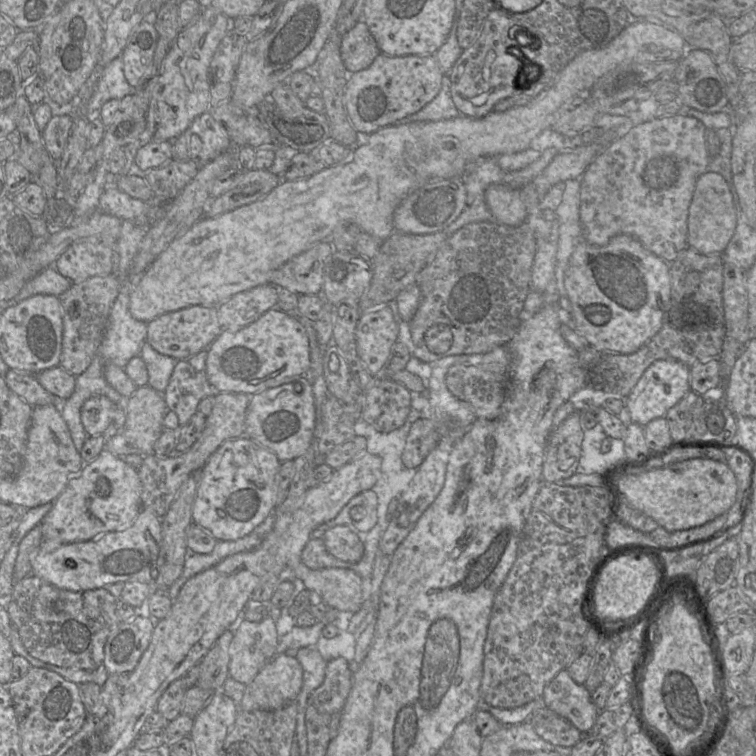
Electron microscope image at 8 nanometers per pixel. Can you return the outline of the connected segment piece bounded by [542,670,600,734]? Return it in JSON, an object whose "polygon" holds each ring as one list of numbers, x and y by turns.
{"polygon":[[567,670,559,672,546,685,542,697,545,707,568,720,583,734,591,730,600,712,591,701,591,693,583,684,576,683]]}

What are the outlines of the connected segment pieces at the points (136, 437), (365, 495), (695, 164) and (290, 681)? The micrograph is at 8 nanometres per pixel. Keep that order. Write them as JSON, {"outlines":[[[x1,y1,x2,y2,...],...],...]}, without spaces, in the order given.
{"outlines":[[[149,385,137,387,127,399,126,420,120,432,105,441,104,449,115,456,137,454,147,456,153,454,153,446,163,432,163,420,168,408,163,394]],[[366,490,352,498,339,514,319,525,312,531,312,538,321,538,330,528,337,525,347,525,354,531,369,532,378,521,378,498,372,490]],[[682,115,658,118,642,123,632,128,626,135,616,139,605,149,603,149,589,164,583,173,583,180,580,187,580,221,582,224,583,238,589,243,597,246,605,245,614,236,626,234,636,238,650,252,664,261,670,263,688,247,687,243,687,221,689,214,689,206,694,194,697,180,701,175,707,172,707,168,711,157,708,155,706,148,705,133,707,128,696,118]],[[285,653,275,655,255,676,254,680,246,685,240,709,244,711,253,710,275,710,286,704,295,702,302,688,303,669,296,657]]]}

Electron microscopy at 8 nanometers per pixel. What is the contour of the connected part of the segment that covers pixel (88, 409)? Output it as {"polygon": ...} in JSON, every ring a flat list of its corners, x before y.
{"polygon":[[102,395,92,396,83,403,80,419,88,436,99,436,105,432,112,423,113,404]]}

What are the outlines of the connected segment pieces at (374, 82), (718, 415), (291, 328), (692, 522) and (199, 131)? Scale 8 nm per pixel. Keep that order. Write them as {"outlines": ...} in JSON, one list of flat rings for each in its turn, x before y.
{"outlines":[[[380,53,368,68,349,75,344,106,351,124,359,134,370,135,398,123,438,95,443,75,435,55,389,56]],[[723,388,709,389,702,395,688,391,675,406,667,411,664,418,668,422,672,440,678,442,711,442,724,447,727,443,732,443,737,430,737,416,727,407]],[[277,307,238,331,222,331,208,347,206,373,217,392,256,394,300,378,311,365,305,327]],[[701,458,651,470,644,469,643,465,612,470,605,479,615,498,615,514,625,500,629,506,652,518,667,531,698,527,728,512,736,501,738,491,735,475,726,463]],[[209,111,196,117,188,130,202,140,203,147,197,158,200,166,213,160,233,145,226,129,212,117]]]}

